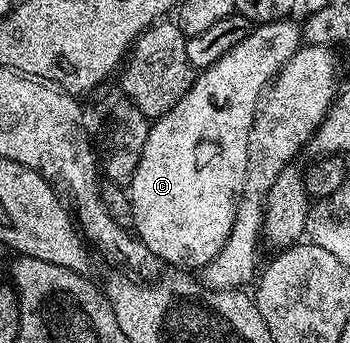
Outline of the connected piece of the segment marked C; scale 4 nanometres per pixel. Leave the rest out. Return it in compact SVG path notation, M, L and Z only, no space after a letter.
M281 18L277 22L263 22L254 25L250 29L249 35L243 40L239 40L239 44L235 44L235 48L231 48L231 52L227 52L222 58L215 60L215 64L211 64L194 77L191 88L182 96L179 104L175 104L175 108L168 110L165 115L156 119L150 125L147 144L143 144L143 152L139 156L139 164L135 168L132 178L127 183L127 193L131 200L131 212L133 213L132 229L137 237L141 239L142 244L162 263L170 262L173 265L170 267L173 268L193 268L189 266L204 268L223 248L223 244L233 227L235 212L237 211L237 200L241 196L243 180L247 176L247 144L251 136L253 121L257 115L257 108L269 83L277 77L277 74L283 68L283 64L287 64L287 60L291 60L291 56L301 45L303 45L302 27L298 23L296 26L293 20L289 18Z

